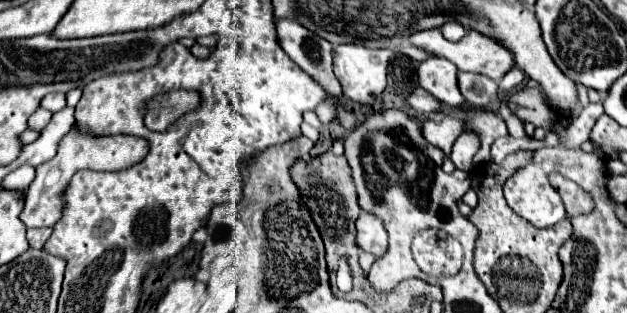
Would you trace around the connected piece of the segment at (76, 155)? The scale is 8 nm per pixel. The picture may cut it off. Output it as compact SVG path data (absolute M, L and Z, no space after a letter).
M72 127L64 139L60 139L58 153L54 159L46 161L44 165L36 167L36 179L28 187L24 211L20 219L26 227L52 227L62 217L62 191L66 187L66 179L80 171L80 169L92 169L92 171L122 171L130 169L136 163L144 159L148 153L148 141L140 137L130 135L94 135L90 131L80 131L78 127Z

